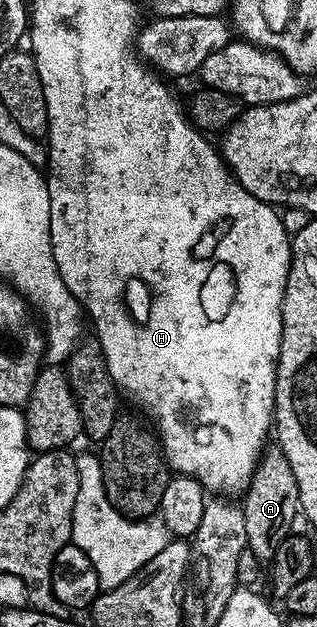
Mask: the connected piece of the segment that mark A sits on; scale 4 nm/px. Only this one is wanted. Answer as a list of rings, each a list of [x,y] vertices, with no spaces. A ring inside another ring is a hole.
[[[264,447],[251,484],[242,493],[241,507],[245,514],[245,534],[249,551],[261,562],[274,561],[277,549],[292,535],[294,528],[291,527],[295,524],[295,515],[298,517],[301,512],[297,478],[293,478],[293,466],[289,466],[289,458],[285,458],[282,448]]]

